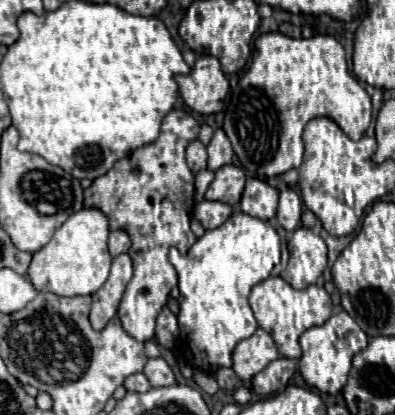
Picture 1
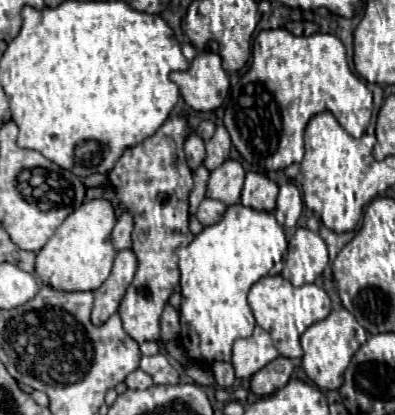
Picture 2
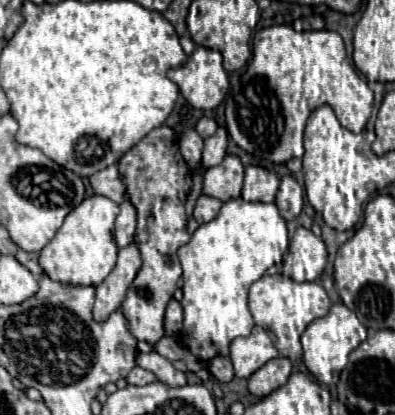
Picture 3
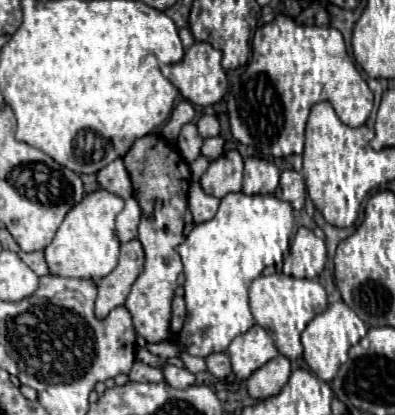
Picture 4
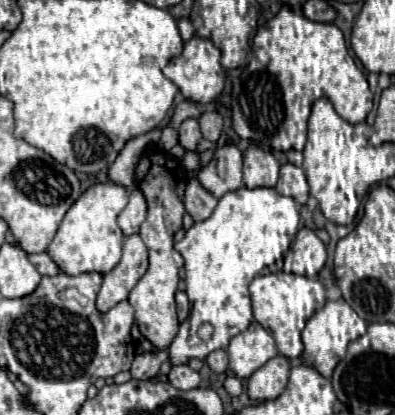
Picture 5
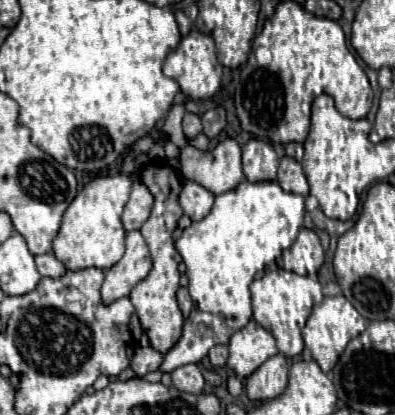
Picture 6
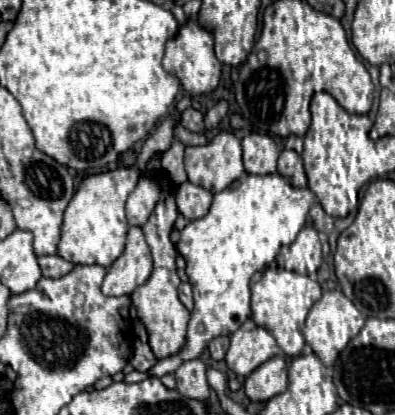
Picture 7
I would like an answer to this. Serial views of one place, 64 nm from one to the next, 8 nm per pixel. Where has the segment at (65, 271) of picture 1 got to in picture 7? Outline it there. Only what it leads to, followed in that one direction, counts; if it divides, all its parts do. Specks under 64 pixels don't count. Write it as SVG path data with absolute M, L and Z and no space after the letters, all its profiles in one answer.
M136 166L116 168L84 178L64 212L58 254L72 264L100 264L108 268L124 252L128 232L124 204L128 194L136 188L138 180L140 170Z

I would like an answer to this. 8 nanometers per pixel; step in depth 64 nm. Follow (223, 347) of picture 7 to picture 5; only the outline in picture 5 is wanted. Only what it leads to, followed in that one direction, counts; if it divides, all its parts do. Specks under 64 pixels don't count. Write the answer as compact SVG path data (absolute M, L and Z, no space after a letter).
M214 350L214 352L208 354L206 362L212 368L212 372L222 374L228 368L228 354L226 354L226 350Z

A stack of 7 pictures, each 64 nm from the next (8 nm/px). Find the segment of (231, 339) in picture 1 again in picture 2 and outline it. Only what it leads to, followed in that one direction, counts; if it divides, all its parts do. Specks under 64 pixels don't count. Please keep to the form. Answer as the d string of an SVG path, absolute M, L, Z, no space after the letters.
M232 204L222 214L220 222L206 226L186 248L176 250L182 274L180 344L190 358L202 364L216 360L230 362L234 340L248 338L256 326L246 302L248 290L268 274L275 262L282 260L287 248L284 228L276 222L274 212Z

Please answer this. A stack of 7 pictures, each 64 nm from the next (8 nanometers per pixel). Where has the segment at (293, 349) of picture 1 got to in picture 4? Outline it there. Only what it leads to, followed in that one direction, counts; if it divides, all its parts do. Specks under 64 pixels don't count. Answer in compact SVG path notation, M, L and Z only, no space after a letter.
M272 274L272 276L258 276L250 284L250 308L256 324L260 324L264 330L272 334L278 352L290 360L302 356L302 344L298 336L314 316L324 312L326 306L328 306L326 290L318 280L308 278L300 280L286 274Z

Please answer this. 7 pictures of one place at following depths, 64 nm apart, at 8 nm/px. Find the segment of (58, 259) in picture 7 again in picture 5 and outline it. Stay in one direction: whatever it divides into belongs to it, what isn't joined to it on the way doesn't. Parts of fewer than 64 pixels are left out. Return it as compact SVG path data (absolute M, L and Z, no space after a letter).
M42 252L42 254L30 254L28 258L30 258L30 260L32 260L32 264L38 268L38 272L40 272L40 274L56 276L56 274L60 272L60 268L54 264L54 260L52 260L46 252Z

